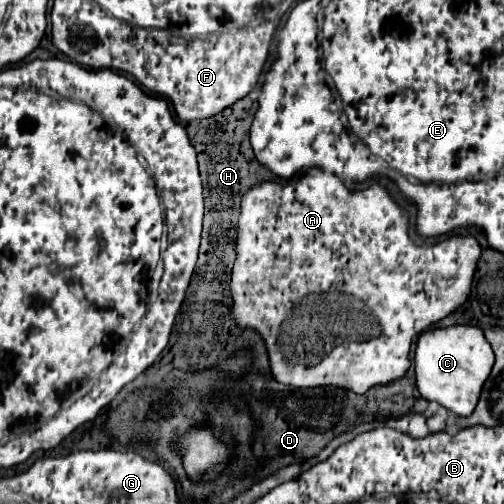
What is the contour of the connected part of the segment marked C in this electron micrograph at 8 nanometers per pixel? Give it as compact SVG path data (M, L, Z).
M452 325L424 331L416 341L414 371L416 387L426 401L436 401L454 415L468 417L480 397L480 389L490 375L494 353L480 327Z

